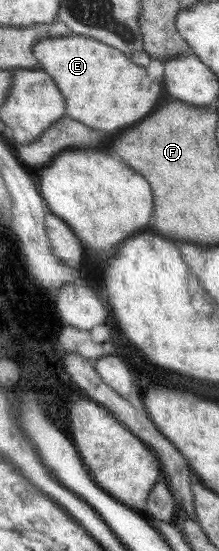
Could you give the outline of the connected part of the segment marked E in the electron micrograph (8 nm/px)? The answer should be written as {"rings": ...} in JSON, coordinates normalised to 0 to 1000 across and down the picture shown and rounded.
{"rings":[[[388,64],[192,69],[146,89],[297,178],[297,211],[447,238],[548,238],[721,194],[740,154],[539,87]]]}

